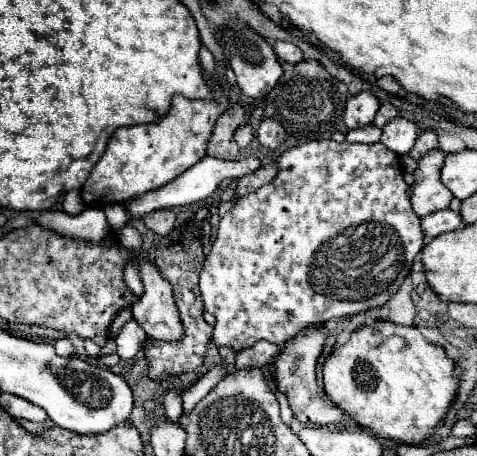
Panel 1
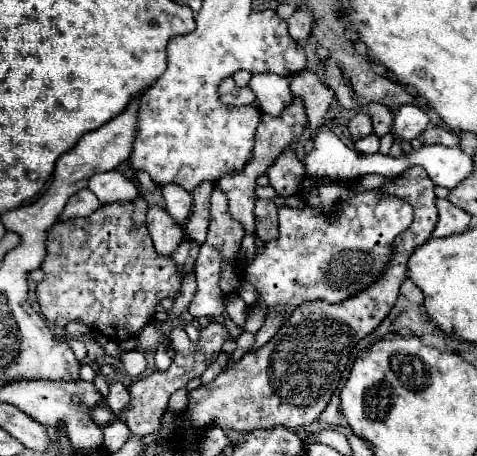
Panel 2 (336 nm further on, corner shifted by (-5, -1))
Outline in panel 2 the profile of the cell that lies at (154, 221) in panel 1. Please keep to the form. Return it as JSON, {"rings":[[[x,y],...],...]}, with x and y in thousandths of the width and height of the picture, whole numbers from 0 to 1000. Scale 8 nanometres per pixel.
{"rings":[[[369,401],[344,406],[340,428],[344,428],[344,441],[348,441],[348,463],[373,489],[386,489],[386,480],[394,476],[398,458],[403,458],[403,428],[386,410],[377,410]]]}

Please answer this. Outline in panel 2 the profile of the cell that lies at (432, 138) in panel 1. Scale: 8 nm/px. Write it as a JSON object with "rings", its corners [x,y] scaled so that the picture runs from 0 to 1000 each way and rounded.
{"rings":[[[897,279],[885,292],[885,309],[889,314],[922,314],[922,318],[952,322],[952,318],[964,314],[964,300],[960,300],[960,292],[952,292],[943,283],[931,283],[931,279]]]}

